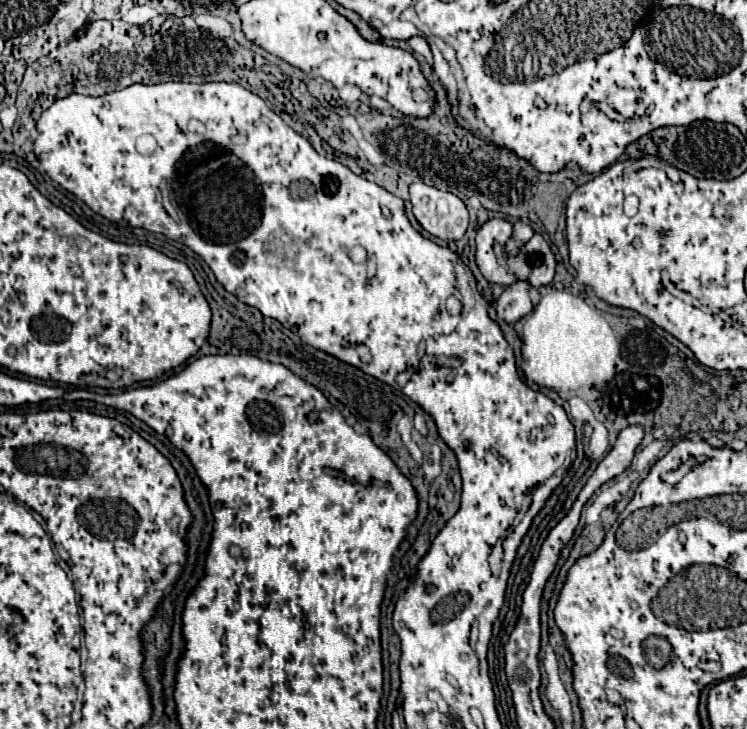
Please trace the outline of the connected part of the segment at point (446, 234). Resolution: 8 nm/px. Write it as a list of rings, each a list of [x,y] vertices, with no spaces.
[[[424,183],[410,185],[412,213],[430,235],[444,241],[458,241],[468,229],[466,205],[448,191],[438,191]]]

